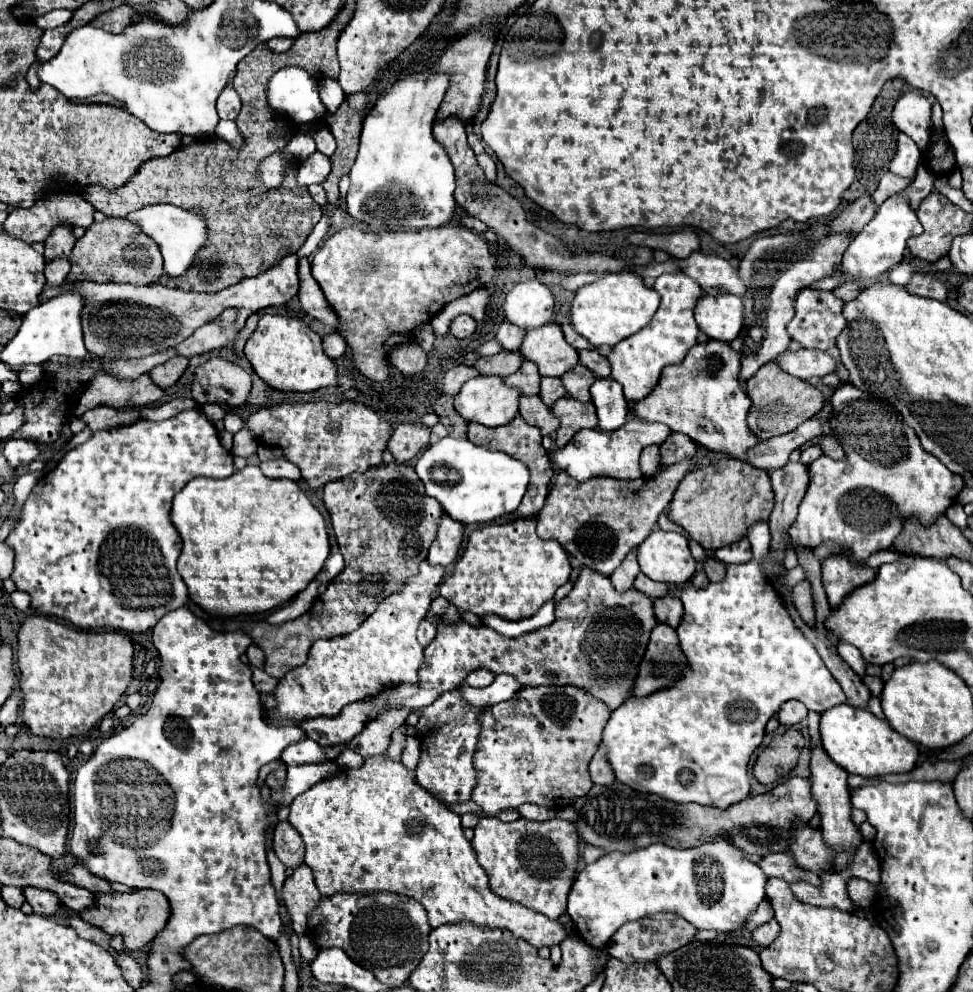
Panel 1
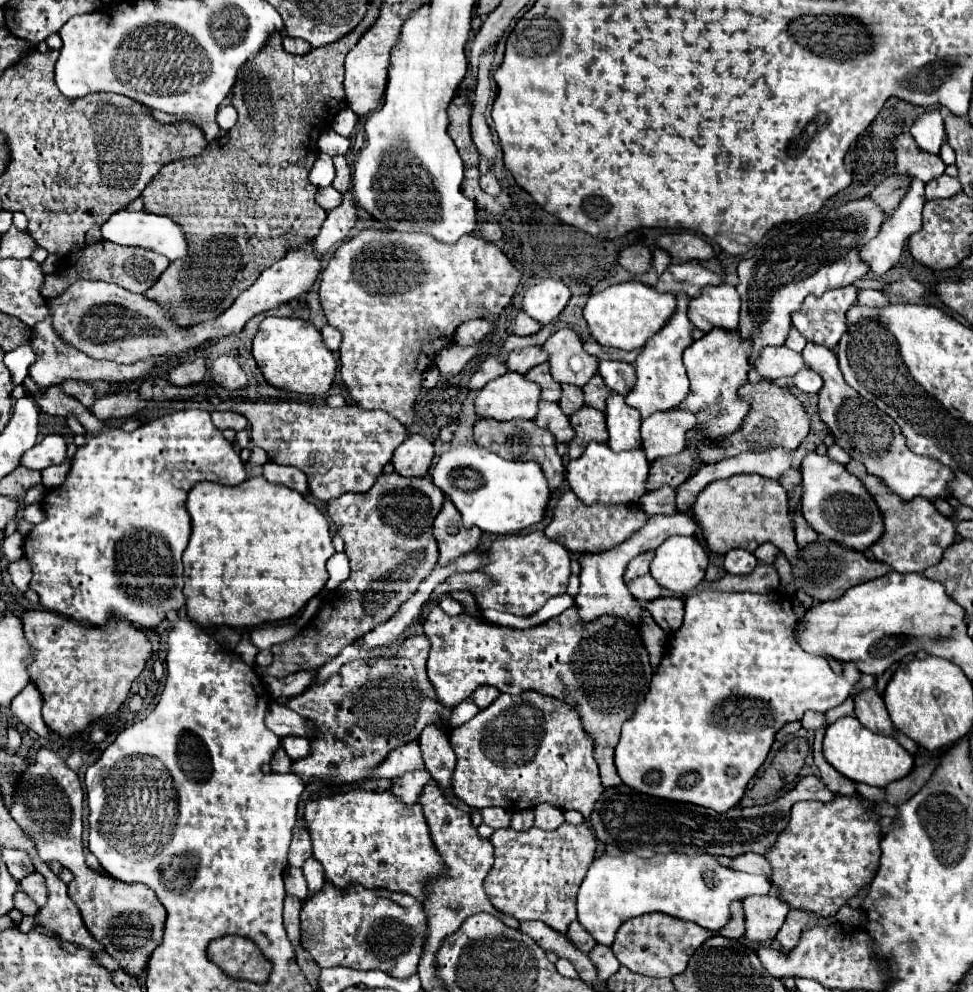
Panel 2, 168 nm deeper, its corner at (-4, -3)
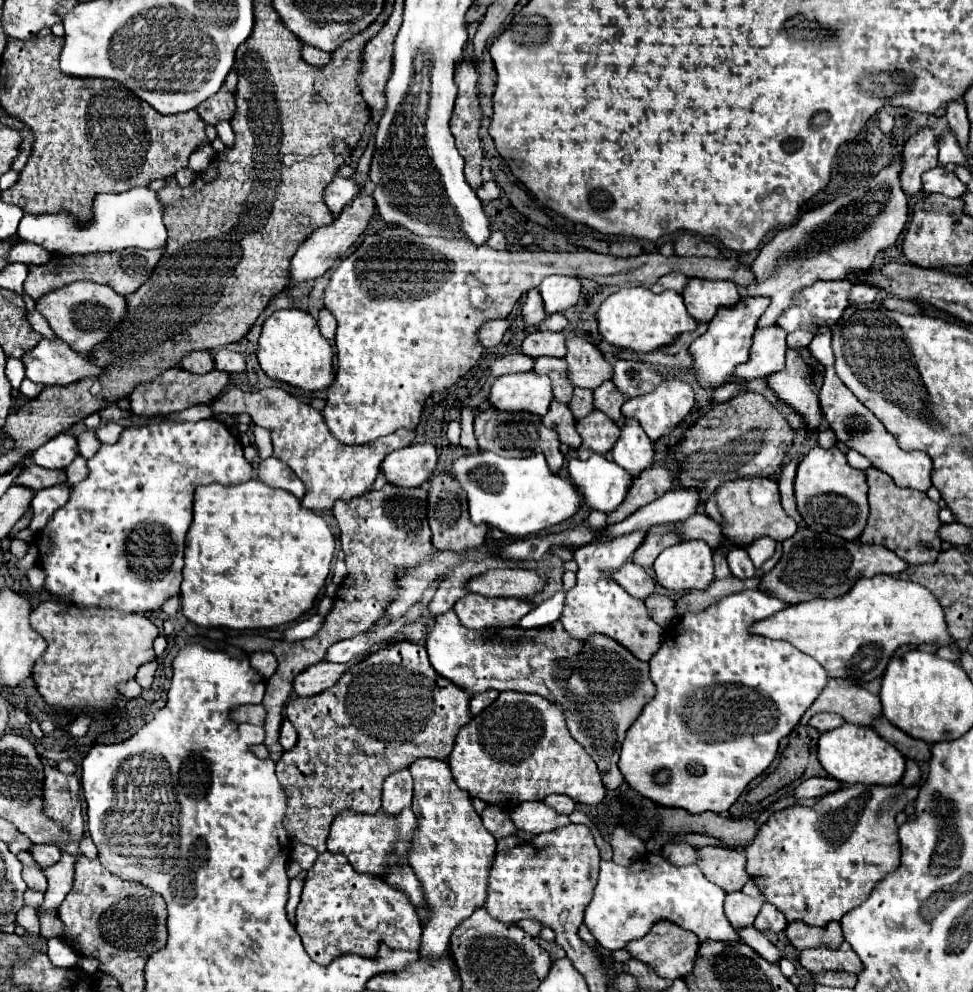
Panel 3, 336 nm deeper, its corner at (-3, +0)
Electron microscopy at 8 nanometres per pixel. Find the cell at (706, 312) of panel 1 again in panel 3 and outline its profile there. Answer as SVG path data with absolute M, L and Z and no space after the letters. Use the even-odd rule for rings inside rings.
M690 278L690 284L686 284L682 298L688 308L688 314L694 320L710 322L718 312L718 308L736 304L740 300L740 294L738 294L738 286L734 286L732 282Z

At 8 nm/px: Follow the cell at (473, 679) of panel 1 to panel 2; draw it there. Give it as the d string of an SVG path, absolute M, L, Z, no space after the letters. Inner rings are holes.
M483 685L483 687L477 687L471 697L473 697L475 703L479 705L479 709L485 709L485 707L489 707L499 695L501 695L501 691L495 691L495 687Z

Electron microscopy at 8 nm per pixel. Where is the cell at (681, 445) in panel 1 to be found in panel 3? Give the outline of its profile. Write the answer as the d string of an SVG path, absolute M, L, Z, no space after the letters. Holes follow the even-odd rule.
M654 464L652 468L644 470L640 478L636 478L628 490L626 500L608 514L608 524L614 522L622 522L626 520L626 516L634 514L638 508L654 502L656 498L660 498L662 494L666 494L672 488L672 472L668 472L666 468L662 468L660 464Z

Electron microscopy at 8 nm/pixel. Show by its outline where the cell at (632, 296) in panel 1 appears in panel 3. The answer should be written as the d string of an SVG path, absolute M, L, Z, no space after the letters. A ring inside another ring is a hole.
M630 286L620 288L616 294L608 296L598 310L598 328L606 342L628 348L634 352L654 352L672 344L678 334L694 332L698 322L686 312L684 300L674 290L666 290L662 294L654 294L644 286Z

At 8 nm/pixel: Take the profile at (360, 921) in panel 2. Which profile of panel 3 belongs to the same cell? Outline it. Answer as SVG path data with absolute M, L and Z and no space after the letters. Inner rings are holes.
M326 850L318 854L314 868L306 872L302 898L296 908L296 932L314 962L330 964L342 954L374 958L380 944L418 950L422 924L404 892L388 886L378 876L356 872L346 856Z

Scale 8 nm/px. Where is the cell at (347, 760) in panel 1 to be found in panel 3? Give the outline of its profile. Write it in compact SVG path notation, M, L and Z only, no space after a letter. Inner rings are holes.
M422 758L416 760L410 766L412 778L414 778L414 800L412 810L416 814L416 830L412 838L412 846L408 850L408 862L414 868L418 880L424 886L424 896L428 900L428 906L432 910L432 916L428 924L424 924L422 932L422 946L420 956L444 956L448 950L448 940L454 932L454 928L470 916L476 908L484 906L486 902L486 886L488 886L488 874L490 874L490 860L496 852L496 840L494 836L484 828L478 812L472 806L472 798L468 792L462 792L450 772L448 762L434 760L434 758Z

